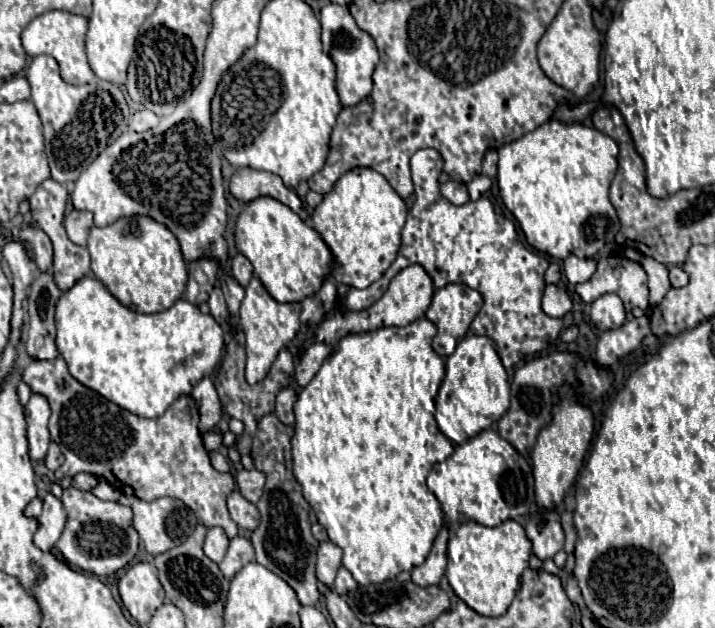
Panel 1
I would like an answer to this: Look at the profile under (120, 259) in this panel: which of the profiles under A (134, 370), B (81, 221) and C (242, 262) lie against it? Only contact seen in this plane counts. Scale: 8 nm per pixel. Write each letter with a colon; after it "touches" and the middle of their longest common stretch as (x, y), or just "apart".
A: touches (129, 307)
B: touches (88, 235)
C: apart

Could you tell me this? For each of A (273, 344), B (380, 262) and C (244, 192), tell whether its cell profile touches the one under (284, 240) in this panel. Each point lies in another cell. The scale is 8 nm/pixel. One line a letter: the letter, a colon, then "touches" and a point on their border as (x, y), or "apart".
A: touches (271, 294)
B: touches (326, 244)
C: touches (281, 203)

